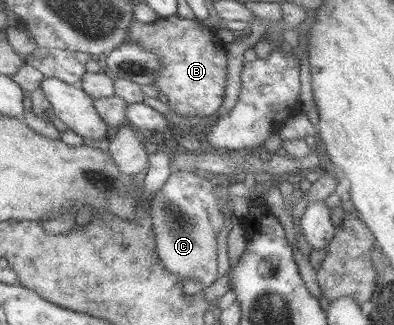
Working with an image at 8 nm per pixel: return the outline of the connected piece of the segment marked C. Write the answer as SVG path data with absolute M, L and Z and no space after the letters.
M194 171L173 172L168 181L150 200L149 226L155 226L157 248L164 265L187 282L189 278L205 284L215 284L219 276L219 236L225 228L224 209L219 207L219 196L214 180Z

